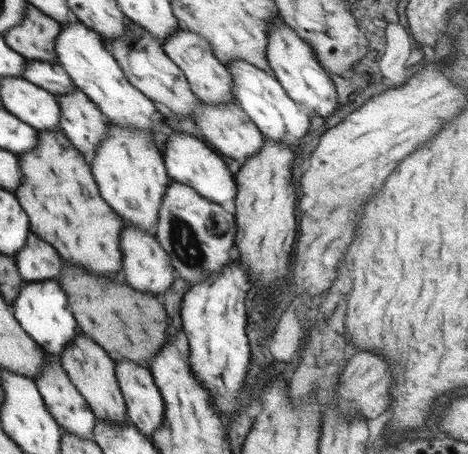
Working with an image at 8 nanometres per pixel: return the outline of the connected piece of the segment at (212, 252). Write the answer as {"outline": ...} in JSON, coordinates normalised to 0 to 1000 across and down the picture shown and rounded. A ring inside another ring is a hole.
{"outline":[[[361,401],[338,463],[333,520],[363,562],[374,595],[408,630],[466,601],[496,568],[504,480],[470,449],[427,430],[395,403]]]}

